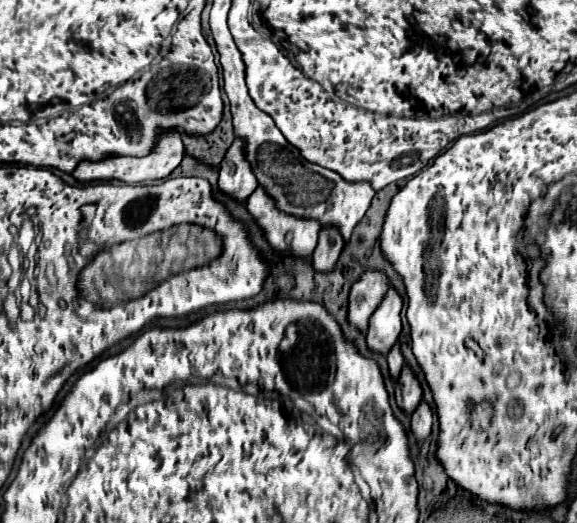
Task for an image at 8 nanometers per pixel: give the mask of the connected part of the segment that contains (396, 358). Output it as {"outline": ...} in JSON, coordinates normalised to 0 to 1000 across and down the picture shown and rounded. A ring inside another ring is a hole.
{"outline":[[[683,660],[676,679],[669,683],[672,686],[672,713],[676,721],[686,728],[693,721],[693,709],[697,709],[697,698],[700,698],[700,686],[697,686],[697,675],[693,675],[693,663]]]}

